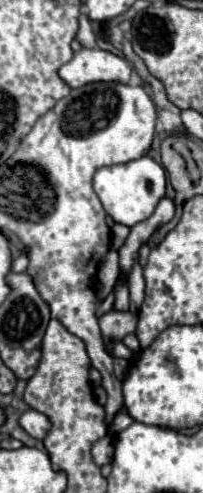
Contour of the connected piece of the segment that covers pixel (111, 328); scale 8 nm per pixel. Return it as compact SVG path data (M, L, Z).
M109 311L99 317L99 327L103 333L103 339L107 343L107 349L111 349L111 339L123 339L125 335L133 333L137 327L138 316L131 312Z

